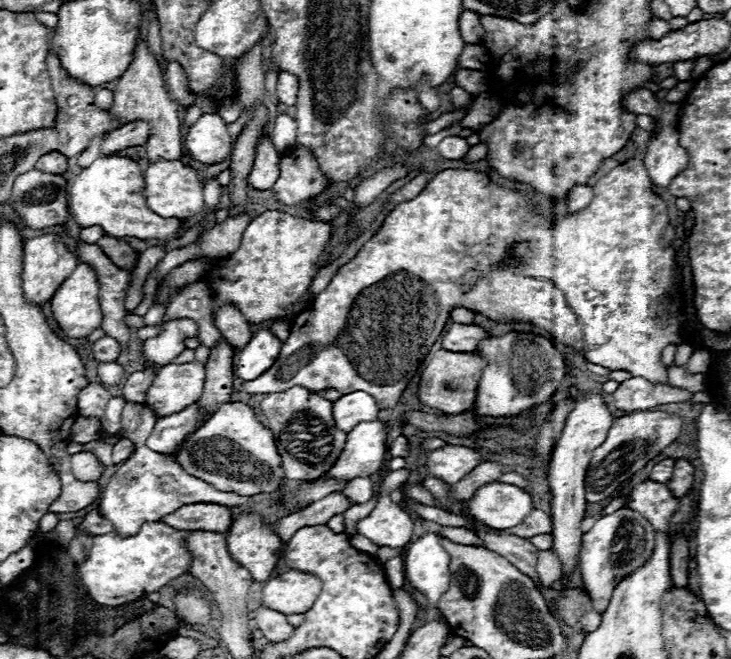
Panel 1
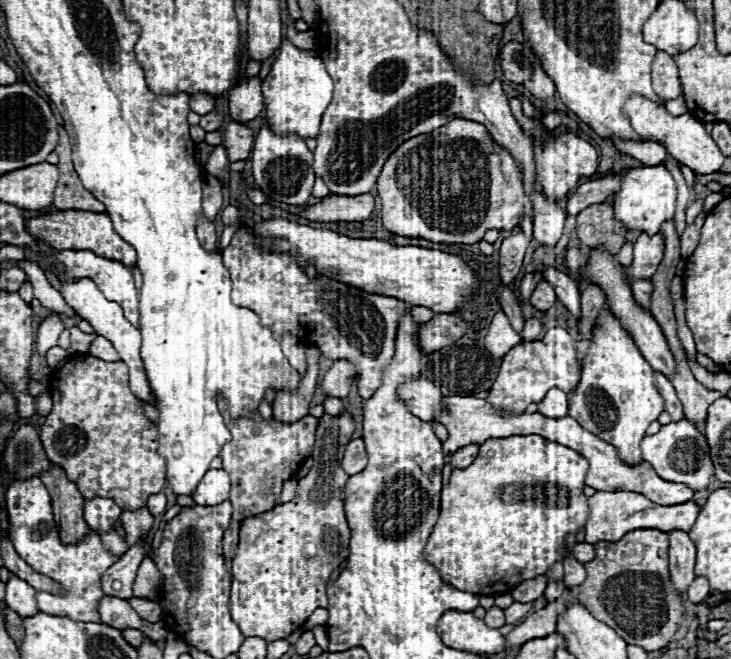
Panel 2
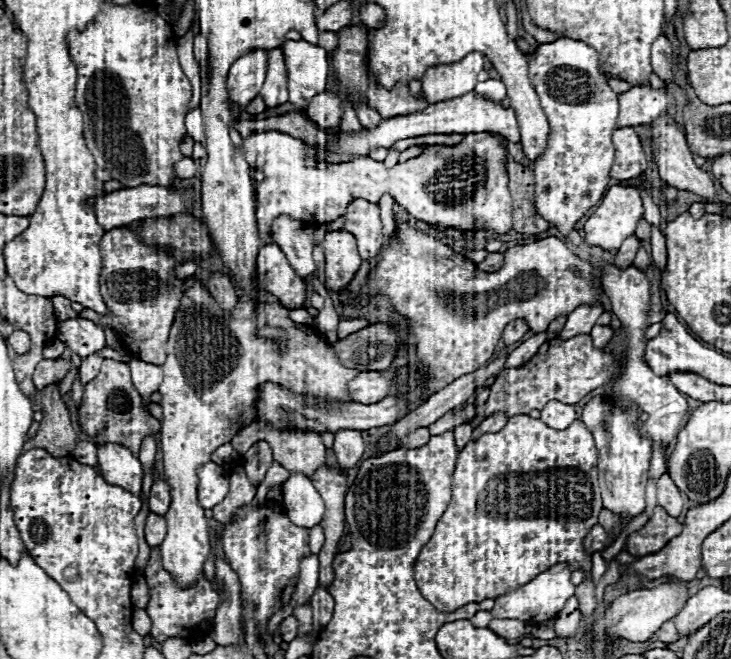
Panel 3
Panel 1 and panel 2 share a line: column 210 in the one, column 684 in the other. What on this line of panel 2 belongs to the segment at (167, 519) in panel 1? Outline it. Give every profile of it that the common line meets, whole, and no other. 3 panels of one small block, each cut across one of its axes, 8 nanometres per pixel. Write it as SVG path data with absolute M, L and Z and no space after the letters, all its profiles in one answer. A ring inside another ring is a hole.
M596 492L594 496L588 498L588 506L590 506L590 518L586 522L588 544L596 544L600 540L618 542L624 534L638 528L654 528L664 532L672 532L672 530L688 532L700 512L700 506L694 502L684 502L676 506L658 506L636 492Z

